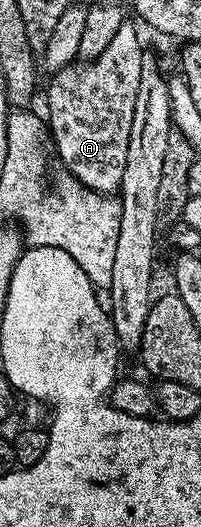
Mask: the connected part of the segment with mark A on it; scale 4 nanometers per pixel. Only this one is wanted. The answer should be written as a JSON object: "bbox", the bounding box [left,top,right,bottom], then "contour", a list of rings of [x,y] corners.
{"bbox":[47,20,144,194],"contour":[[[125,20],[121,27],[117,28],[117,33],[109,42],[108,47],[101,52],[101,56],[85,65],[69,64],[52,75],[49,80],[51,82],[47,90],[49,110],[47,123],[56,157],[60,158],[64,164],[62,167],[71,177],[100,194],[116,193],[123,180],[144,51],[144,45],[141,46],[134,24],[131,20]]]}

